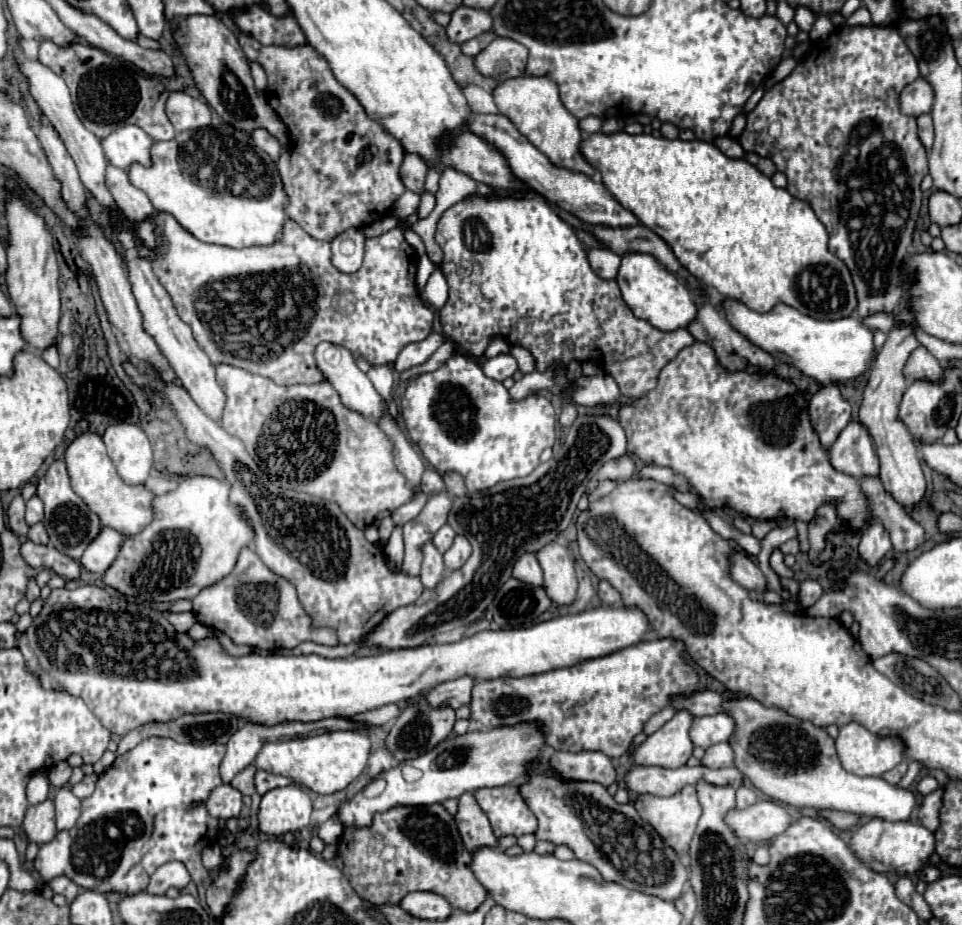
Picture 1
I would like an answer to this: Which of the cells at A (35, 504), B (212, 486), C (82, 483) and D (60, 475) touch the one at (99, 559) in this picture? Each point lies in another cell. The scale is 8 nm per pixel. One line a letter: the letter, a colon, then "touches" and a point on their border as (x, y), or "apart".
A: apart
B: touches (115, 557)
C: touches (115, 530)
D: touches (90, 542)

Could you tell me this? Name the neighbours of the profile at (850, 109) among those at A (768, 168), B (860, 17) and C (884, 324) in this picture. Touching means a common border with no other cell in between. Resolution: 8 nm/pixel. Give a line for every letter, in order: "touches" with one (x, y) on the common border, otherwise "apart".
A: touches (764, 157)
B: touches (858, 25)
C: touches (879, 313)

